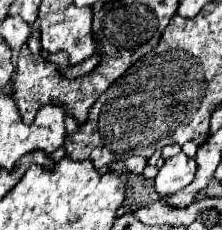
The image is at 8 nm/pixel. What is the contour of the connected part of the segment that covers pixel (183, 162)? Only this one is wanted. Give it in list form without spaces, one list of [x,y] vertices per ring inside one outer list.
[[[179,153],[179,155],[167,159],[163,163],[163,167],[159,169],[159,173],[155,177],[155,191],[161,197],[181,191],[183,187],[187,187],[193,181],[195,171],[197,171],[195,159],[187,157],[185,153]]]

